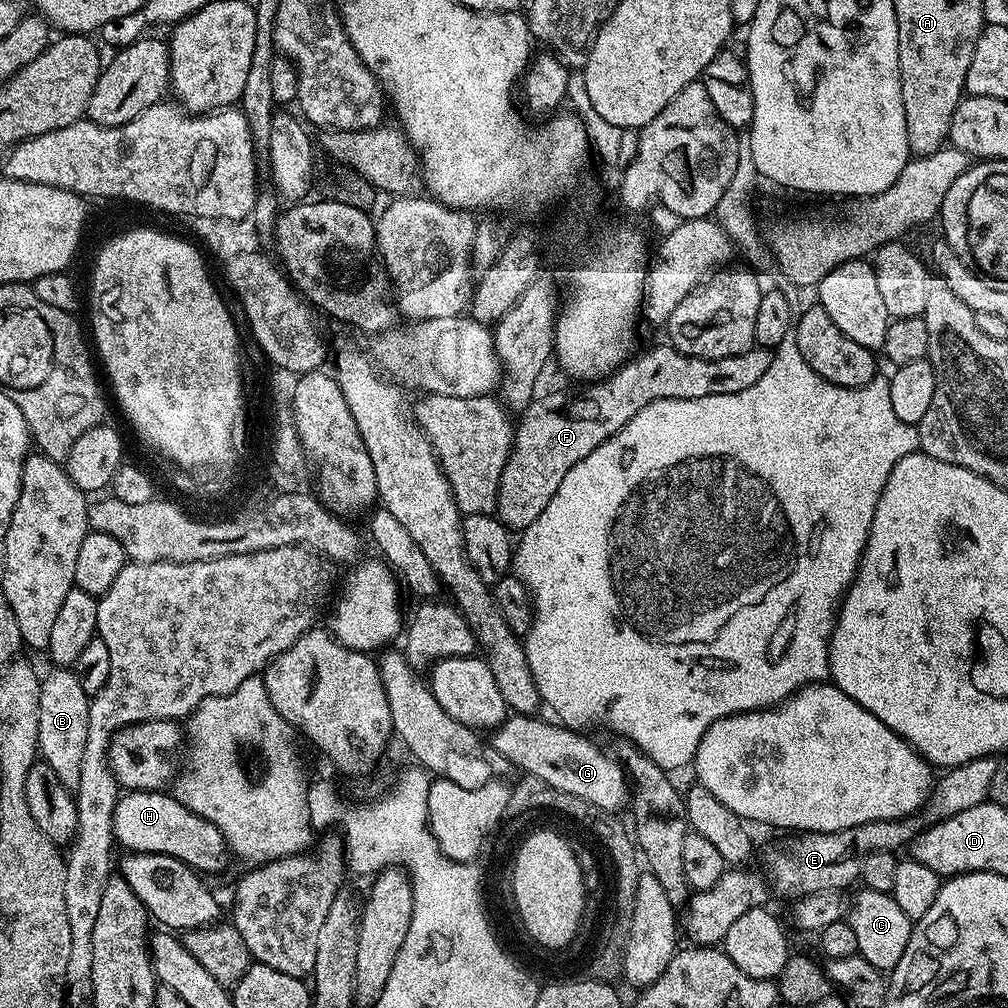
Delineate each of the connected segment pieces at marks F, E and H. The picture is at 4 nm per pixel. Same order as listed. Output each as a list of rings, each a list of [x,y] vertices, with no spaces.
[[[663,342],[657,348],[644,352],[641,356],[629,358],[625,364],[620,365],[611,376],[599,381],[589,383],[576,400],[571,400],[564,392],[552,392],[549,396],[537,395],[532,403],[519,413],[518,423],[515,425],[512,436],[512,449],[506,458],[506,466],[502,470],[502,482],[498,482],[496,495],[495,517],[509,530],[523,530],[550,506],[550,498],[558,494],[558,486],[562,486],[562,478],[586,458],[586,454],[594,454],[602,442],[606,442],[614,434],[618,434],[646,406],[659,400],[689,400],[690,398],[706,398],[714,394],[738,394],[742,390],[754,386],[762,374],[770,366],[773,353],[767,348],[753,346],[749,352],[743,352],[730,358],[717,360],[703,360],[697,356],[687,356],[672,347],[671,343]]]
[[[983,756],[949,768],[944,776],[935,781],[932,791],[922,809],[922,815],[905,816],[903,820],[883,820],[866,822],[837,832],[806,832],[791,837],[785,848],[772,848],[764,856],[764,868],[768,871],[768,880],[784,896],[802,897],[814,894],[814,890],[845,890],[860,880],[860,861],[862,854],[870,852],[896,852],[900,847],[911,845],[912,839],[925,825],[937,824],[962,814],[962,810],[971,810],[985,803],[990,797],[990,784],[994,782],[997,761]]]
[[[128,790],[114,806],[112,835],[115,843],[129,853],[166,854],[188,864],[202,874],[220,872],[230,860],[228,843],[222,838],[218,826],[182,806],[167,791],[138,792]]]

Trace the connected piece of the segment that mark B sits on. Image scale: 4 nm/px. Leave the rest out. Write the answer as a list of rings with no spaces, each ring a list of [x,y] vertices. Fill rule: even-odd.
[[[56,666],[51,669],[49,676],[45,675],[40,681],[40,705],[38,706],[38,742],[39,755],[43,763],[58,774],[60,781],[69,790],[74,790],[82,778],[82,752],[86,750],[86,734],[90,697],[82,690],[75,671],[68,666]]]

